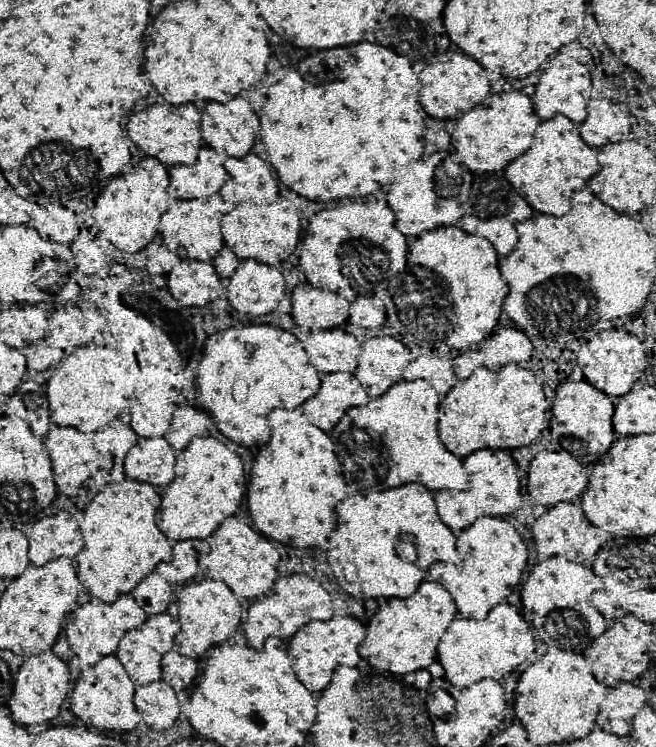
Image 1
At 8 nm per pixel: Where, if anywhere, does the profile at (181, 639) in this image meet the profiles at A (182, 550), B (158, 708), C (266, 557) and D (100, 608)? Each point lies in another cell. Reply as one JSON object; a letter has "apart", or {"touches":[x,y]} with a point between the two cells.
{"A":{"touches":[187,581]},"B":"apart","C":{"touches":[226,585]},"D":"apart"}

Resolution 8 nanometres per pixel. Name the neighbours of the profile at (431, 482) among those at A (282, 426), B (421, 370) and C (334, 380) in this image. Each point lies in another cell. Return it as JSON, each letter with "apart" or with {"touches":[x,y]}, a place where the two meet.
{"A":{"touches":[337,461]},"B":{"touches":[426,381]},"C":{"touches":[346,410]}}

